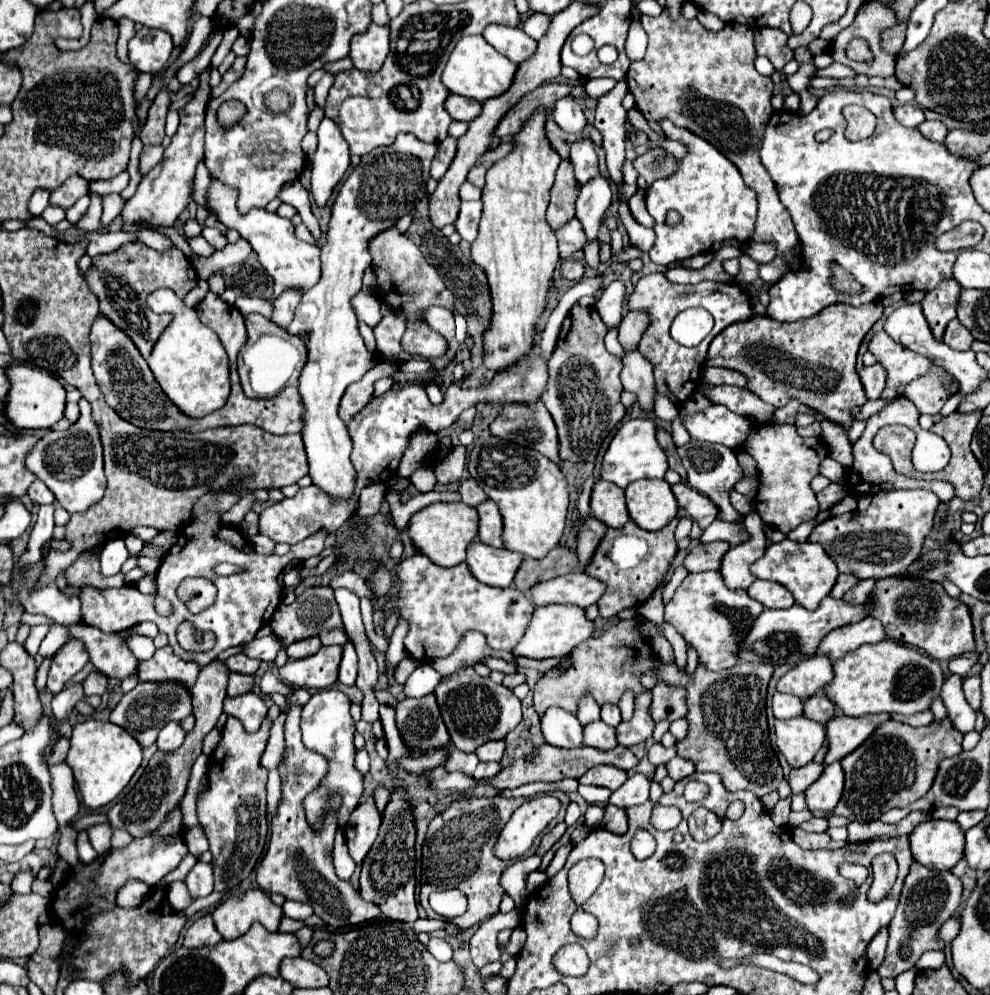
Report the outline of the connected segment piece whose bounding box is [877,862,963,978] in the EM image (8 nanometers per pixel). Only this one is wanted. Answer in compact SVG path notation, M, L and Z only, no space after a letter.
M913 862L901 892L899 906L889 924L889 946L883 964L877 968L879 976L897 978L901 972L915 966L923 952L943 950L939 928L947 918L957 914L961 906L961 896L963 896L963 882L955 874L951 874L949 870L933 870L919 862Z

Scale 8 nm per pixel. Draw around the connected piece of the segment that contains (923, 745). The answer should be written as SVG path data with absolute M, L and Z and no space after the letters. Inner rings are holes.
M947 718L941 724L931 722L929 726L921 728L895 720L881 724L881 728L877 728L877 732L873 732L873 736L861 744L861 748L857 748L857 752L851 752L845 756L845 760L841 760L845 788L839 804L835 806L835 814L855 822L871 822L879 820L879 816L889 808L907 806L919 800L927 794L929 784L933 784L941 758L951 758L961 752L961 740L963 734L955 730Z

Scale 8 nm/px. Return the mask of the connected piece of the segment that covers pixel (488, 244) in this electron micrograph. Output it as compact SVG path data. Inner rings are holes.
M535 112L515 136L513 152L487 172L483 218L479 236L471 244L471 256L485 268L493 290L493 328L485 332L485 364L495 372L515 364L535 346L537 318L545 310L547 290L559 260L555 232L545 220L559 162L559 154L545 138L545 114Z

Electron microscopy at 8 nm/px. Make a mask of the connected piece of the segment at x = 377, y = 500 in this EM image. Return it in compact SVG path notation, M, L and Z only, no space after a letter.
M369 484L361 490L361 496L359 496L359 508L357 508L357 514L361 518L369 518L369 516L375 516L379 512L379 506L381 506L381 500L383 500L383 494L385 494L385 484Z

